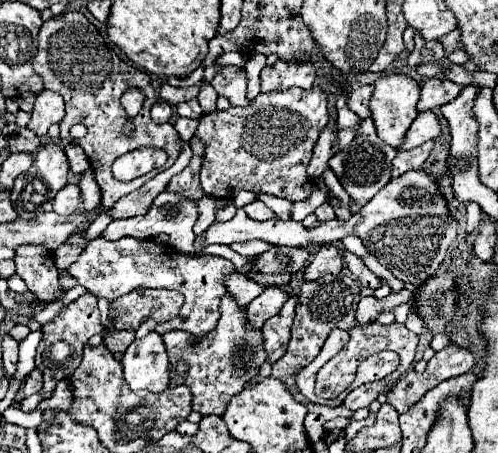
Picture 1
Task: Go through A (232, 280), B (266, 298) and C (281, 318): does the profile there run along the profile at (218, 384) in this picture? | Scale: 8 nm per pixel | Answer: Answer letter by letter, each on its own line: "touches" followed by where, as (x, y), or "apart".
A: touches (235, 300)
B: touches (248, 323)
C: touches (263, 362)

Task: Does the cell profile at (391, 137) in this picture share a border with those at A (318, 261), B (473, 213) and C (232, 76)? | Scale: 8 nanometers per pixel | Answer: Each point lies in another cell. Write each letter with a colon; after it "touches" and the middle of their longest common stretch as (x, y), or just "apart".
A: apart
B: apart
C: apart

